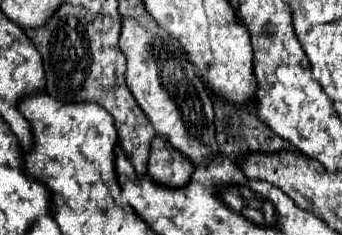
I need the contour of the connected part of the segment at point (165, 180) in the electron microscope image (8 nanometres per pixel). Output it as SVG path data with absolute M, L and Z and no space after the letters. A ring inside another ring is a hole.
M162 137L152 141L150 161L148 161L148 177L164 187L182 189L190 183L194 173L194 165L182 157L172 145L166 145Z

